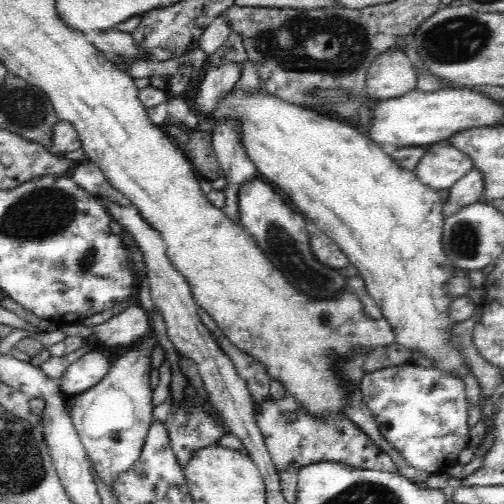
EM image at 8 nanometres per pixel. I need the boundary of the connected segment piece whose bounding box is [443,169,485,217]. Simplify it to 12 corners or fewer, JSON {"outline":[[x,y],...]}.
{"outline":[[470,170],[449,189],[443,215],[452,216],[484,196],[482,172]]}

